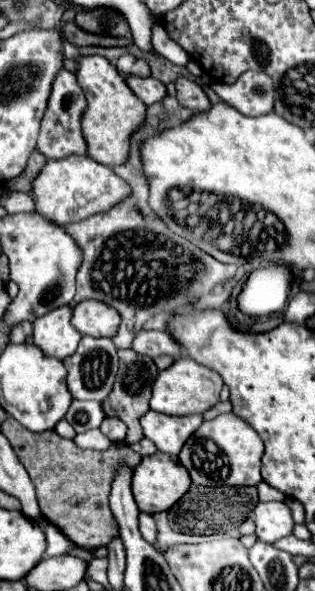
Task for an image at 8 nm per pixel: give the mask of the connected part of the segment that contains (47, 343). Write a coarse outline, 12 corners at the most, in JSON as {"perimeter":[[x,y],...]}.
{"perimeter":[[64,305],[34,321],[32,341],[64,359],[82,335]]}

